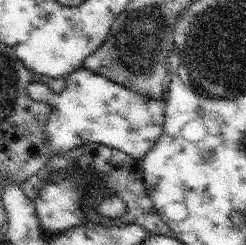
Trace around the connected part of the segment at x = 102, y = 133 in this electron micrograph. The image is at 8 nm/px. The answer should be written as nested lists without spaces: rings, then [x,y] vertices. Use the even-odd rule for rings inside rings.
[[[81,68],[66,78],[66,86],[61,93],[49,98],[50,116],[43,132],[46,148],[53,156],[96,143],[143,160],[162,134],[166,90],[161,99],[149,99]]]

